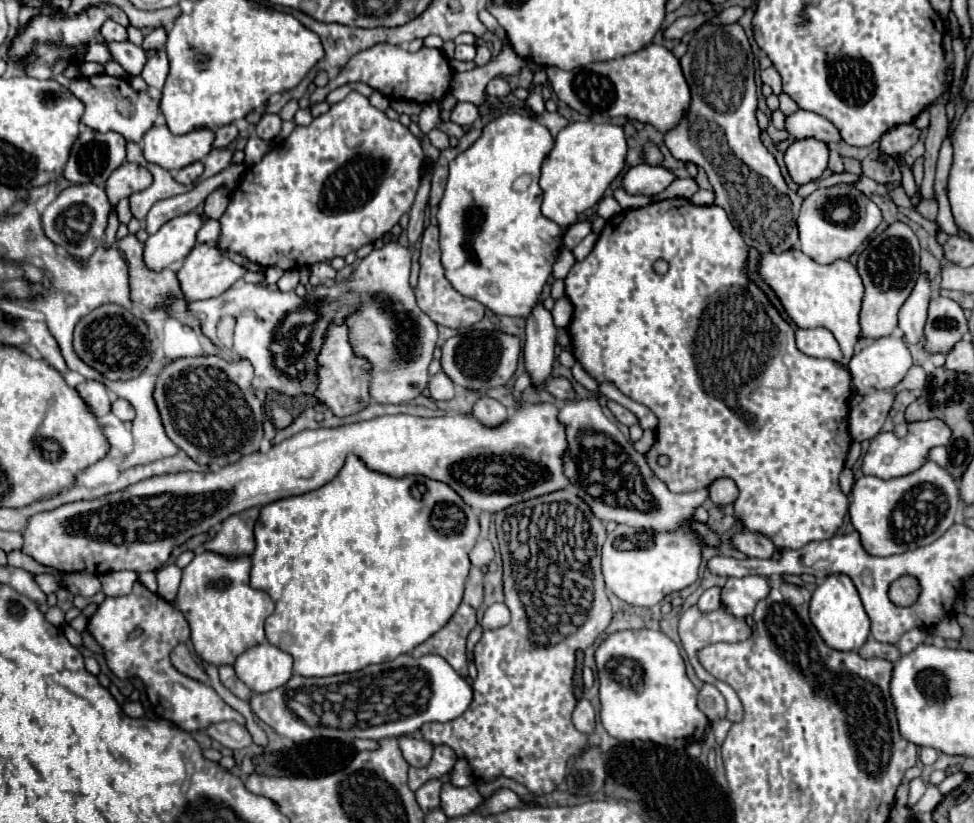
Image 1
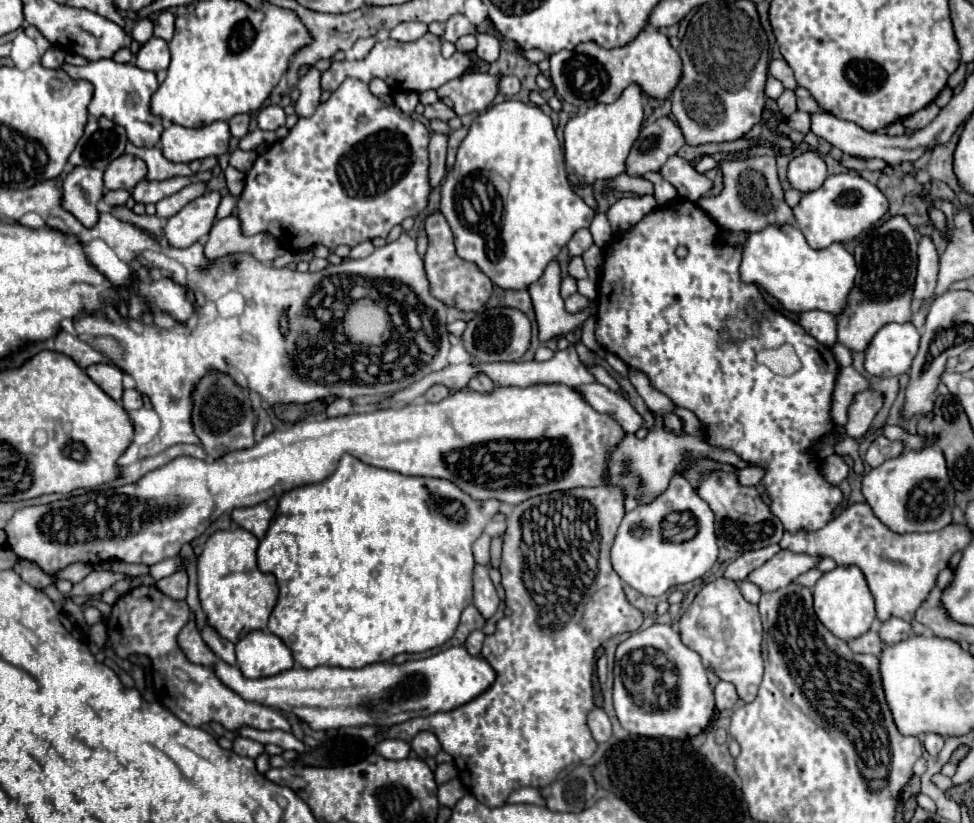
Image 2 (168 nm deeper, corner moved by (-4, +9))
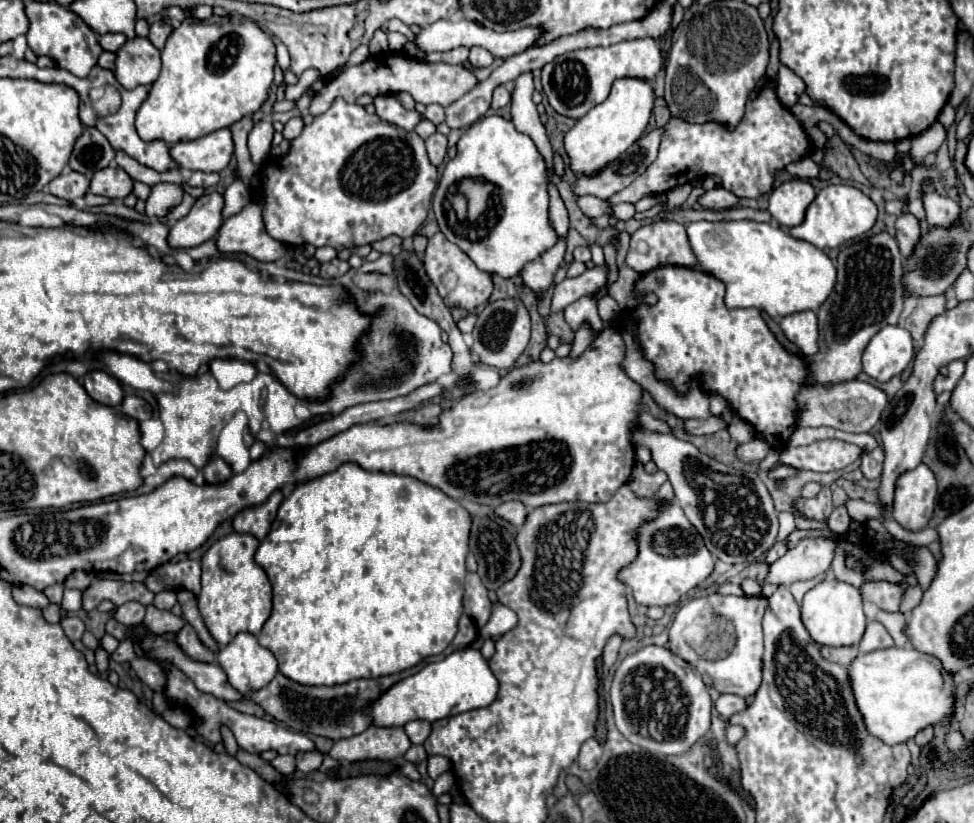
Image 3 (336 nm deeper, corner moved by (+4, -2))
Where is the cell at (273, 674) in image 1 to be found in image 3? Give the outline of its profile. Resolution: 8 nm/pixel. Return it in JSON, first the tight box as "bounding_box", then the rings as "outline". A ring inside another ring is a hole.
{"bounding_box":[218,633,278,693],"outline":[[[240,633],[232,643],[222,647],[218,665],[226,671],[228,683],[240,693],[266,687],[278,673],[278,661],[272,651],[262,647],[250,633]]]}

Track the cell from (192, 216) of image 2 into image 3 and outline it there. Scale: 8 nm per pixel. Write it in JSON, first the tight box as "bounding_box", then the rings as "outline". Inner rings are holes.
{"bounding_box":[168,191,224,249],"outline":[[[216,191],[198,197],[190,213],[170,225],[168,245],[172,249],[186,249],[212,239],[222,225],[222,205],[224,199]]]}

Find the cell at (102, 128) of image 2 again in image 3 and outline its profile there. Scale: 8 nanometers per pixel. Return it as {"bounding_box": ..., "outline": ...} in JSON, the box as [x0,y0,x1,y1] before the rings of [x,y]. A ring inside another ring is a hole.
{"bounding_box":[68,127,114,175],"outline":[[[84,127],[82,135],[74,145],[68,165],[78,173],[92,175],[108,167],[112,159],[114,159],[114,149],[108,143],[108,139],[94,127]]]}

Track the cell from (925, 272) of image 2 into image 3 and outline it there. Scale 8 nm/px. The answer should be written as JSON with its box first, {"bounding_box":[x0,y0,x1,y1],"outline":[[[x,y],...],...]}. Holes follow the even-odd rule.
{"bounding_box":[896,213,920,259],"outline":[[[902,213],[896,221],[896,241],[900,245],[900,253],[908,259],[912,257],[918,241],[920,241],[920,223],[914,215]]]}

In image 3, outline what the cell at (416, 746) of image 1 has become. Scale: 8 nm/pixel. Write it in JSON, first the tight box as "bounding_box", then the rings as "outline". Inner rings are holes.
{"bounding_box":[404,745,428,763],"outline":[[[412,745],[412,747],[406,751],[406,755],[404,755],[404,759],[410,761],[410,763],[420,763],[420,761],[424,761],[426,757],[428,757],[428,755],[426,755],[426,751],[424,751],[422,745]]]}

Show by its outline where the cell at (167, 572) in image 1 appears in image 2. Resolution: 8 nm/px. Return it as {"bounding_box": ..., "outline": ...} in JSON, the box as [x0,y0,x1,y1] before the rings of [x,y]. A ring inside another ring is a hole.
{"bounding_box":[156,570,188,600],"outline":[[[184,570],[162,578],[156,582],[156,588],[160,588],[160,592],[164,592],[166,596],[174,598],[174,600],[184,600],[186,598],[186,588],[188,588],[188,576]]]}

